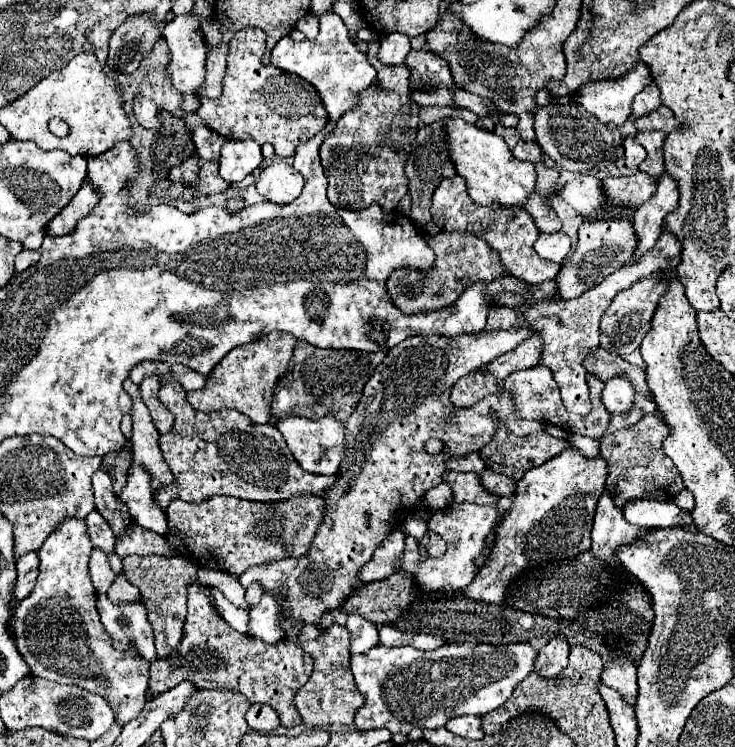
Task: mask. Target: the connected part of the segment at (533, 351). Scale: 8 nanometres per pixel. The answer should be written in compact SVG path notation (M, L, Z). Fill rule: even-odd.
M535 334L529 340L525 340L523 344L519 344L517 350L507 352L505 356L499 356L499 360L493 360L493 364L485 366L483 372L493 372L493 376L497 376L497 380L503 380L505 376L509 376L515 370L533 368L533 364L539 364L541 350L543 350L543 340L541 340L541 336Z

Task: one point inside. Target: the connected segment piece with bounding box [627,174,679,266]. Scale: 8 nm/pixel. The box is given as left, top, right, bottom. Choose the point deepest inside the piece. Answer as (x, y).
(647, 224)

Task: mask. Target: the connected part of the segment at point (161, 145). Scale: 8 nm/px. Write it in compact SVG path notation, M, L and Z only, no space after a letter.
M161 110L159 112L161 130L155 134L151 144L151 162L153 162L153 176L167 178L169 170L183 160L187 160L195 148L189 140L189 130L181 118Z

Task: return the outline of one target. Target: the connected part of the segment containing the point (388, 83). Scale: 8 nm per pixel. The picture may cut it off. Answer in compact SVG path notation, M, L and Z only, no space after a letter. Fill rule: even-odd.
M371 40L367 58L377 68L379 86L375 82L359 94L359 104L341 116L337 128L319 148L321 164L329 180L327 198L333 206L345 210L363 210L373 202L385 210L395 210L407 194L409 180L405 176L405 164L419 130L419 108L411 100L409 68L405 64L387 66L379 62L377 52L379 40Z

